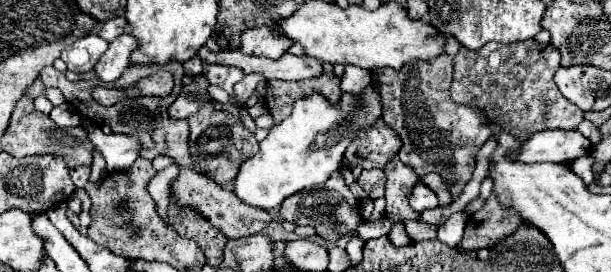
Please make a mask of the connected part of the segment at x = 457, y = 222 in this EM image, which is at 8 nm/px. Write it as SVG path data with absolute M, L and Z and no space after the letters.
M458 212L458 214L452 214L444 224L438 226L438 240L446 246L456 246L462 238L462 232L464 232L464 226L468 222L468 214L466 212Z

